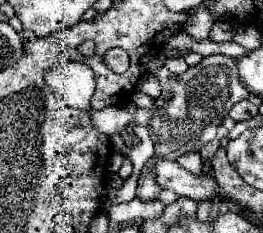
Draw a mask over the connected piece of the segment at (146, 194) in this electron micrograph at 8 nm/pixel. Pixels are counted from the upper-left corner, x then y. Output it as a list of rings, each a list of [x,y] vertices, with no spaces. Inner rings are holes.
[[[143,169],[141,177],[139,177],[139,187],[137,187],[137,199],[141,201],[153,201],[157,197],[157,193],[161,191],[161,187],[155,183],[155,175],[151,173],[151,169]]]

